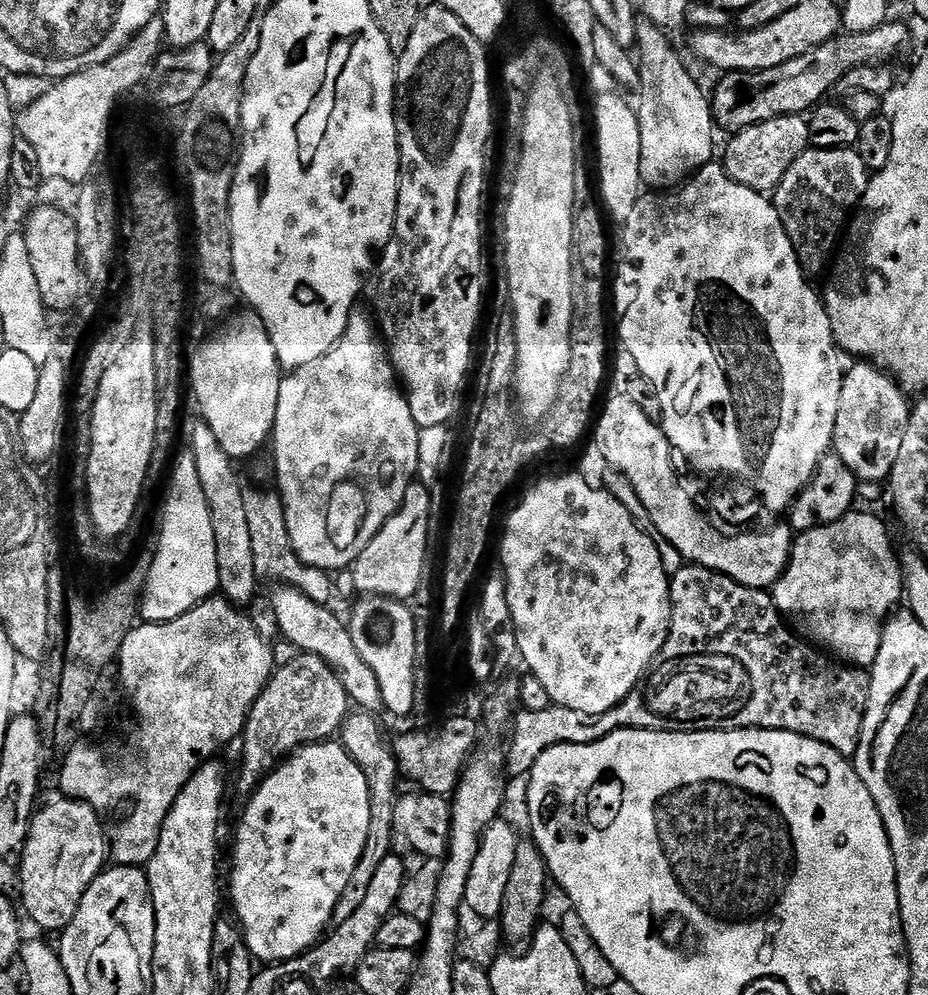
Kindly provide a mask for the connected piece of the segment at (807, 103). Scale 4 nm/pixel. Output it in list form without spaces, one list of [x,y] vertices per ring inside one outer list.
[[[885,22],[869,32],[837,34],[817,48],[811,48],[806,54],[777,68],[725,75],[716,93],[710,96],[713,121],[735,134],[758,122],[768,122],[770,118],[807,113],[827,97],[824,95],[828,87],[836,86],[847,71],[860,65],[871,65],[871,60],[888,60],[898,55],[907,44],[907,26]]]

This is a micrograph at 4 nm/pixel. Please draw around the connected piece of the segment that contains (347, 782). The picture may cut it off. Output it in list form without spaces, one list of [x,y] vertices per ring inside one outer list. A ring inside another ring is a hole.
[[[317,742],[305,744],[303,748],[296,749],[288,759],[281,760],[276,769],[260,781],[256,791],[251,793],[247,800],[248,809],[240,816],[240,825],[236,828],[236,845],[232,848],[232,904],[236,907],[236,916],[240,919],[241,926],[244,927],[242,940],[247,944],[249,953],[257,961],[265,960],[263,962],[265,965],[275,966],[285,960],[295,960],[297,956],[304,955],[325,935],[326,929],[333,923],[338,898],[342,898],[342,890],[346,890],[346,882],[350,882],[362,858],[366,838],[370,834],[370,790],[366,774],[362,774],[358,762],[354,762],[354,758],[344,749],[343,744]]]

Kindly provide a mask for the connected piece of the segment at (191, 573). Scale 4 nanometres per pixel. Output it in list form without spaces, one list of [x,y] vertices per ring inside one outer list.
[[[191,451],[177,455],[174,464],[177,464],[176,473],[171,473],[168,488],[168,501],[164,504],[164,517],[160,520],[158,533],[157,556],[154,564],[148,568],[148,580],[144,584],[144,591],[140,598],[138,613],[141,621],[149,624],[170,622],[174,618],[182,618],[190,610],[197,608],[202,601],[217,595],[220,586],[220,571],[218,570],[218,550],[216,549],[216,535],[212,521],[212,508],[208,505],[206,494],[202,490],[202,482],[198,478],[198,466],[194,462]]]

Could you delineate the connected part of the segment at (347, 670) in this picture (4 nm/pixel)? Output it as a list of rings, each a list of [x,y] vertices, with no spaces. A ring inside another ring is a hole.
[[[280,586],[276,593],[272,596],[272,612],[276,615],[276,624],[280,627],[280,632],[296,647],[301,653],[317,656],[322,658],[340,677],[343,688],[347,691],[349,701],[363,711],[378,714],[385,707],[382,702],[382,692],[378,687],[378,680],[374,675],[374,670],[366,665],[362,660],[362,656],[358,654],[357,647],[354,646],[352,636],[348,632],[348,625],[342,619],[339,620],[334,613],[331,612],[331,607],[314,602],[305,592],[300,592],[299,589],[291,586]]]

